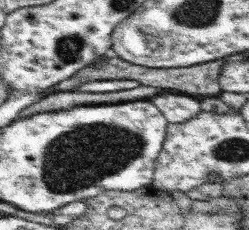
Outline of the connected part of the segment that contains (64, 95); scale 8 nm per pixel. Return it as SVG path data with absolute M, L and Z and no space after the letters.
M84 90L74 91L57 91L48 93L46 97L40 99L38 103L26 107L18 118L24 118L27 115L40 113L43 111L65 110L68 107L76 107L76 105L94 105L94 95Z

